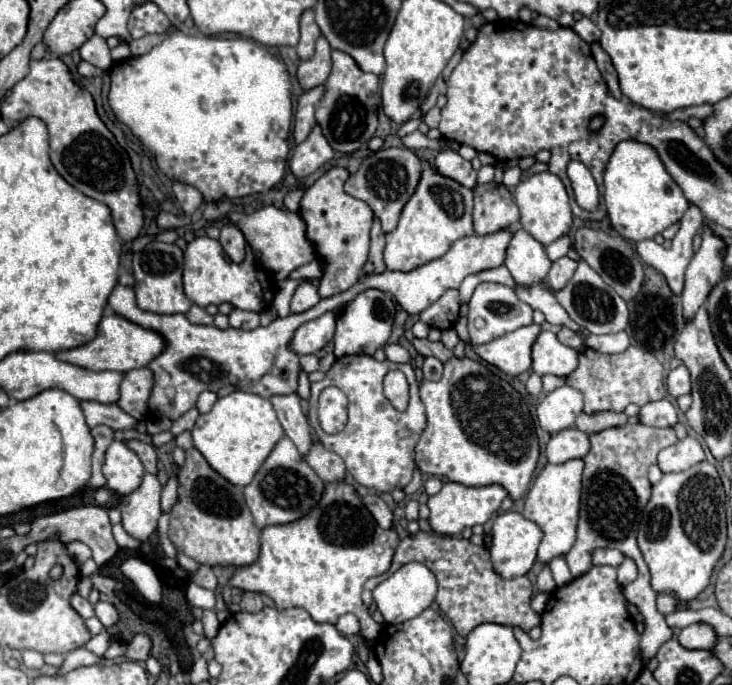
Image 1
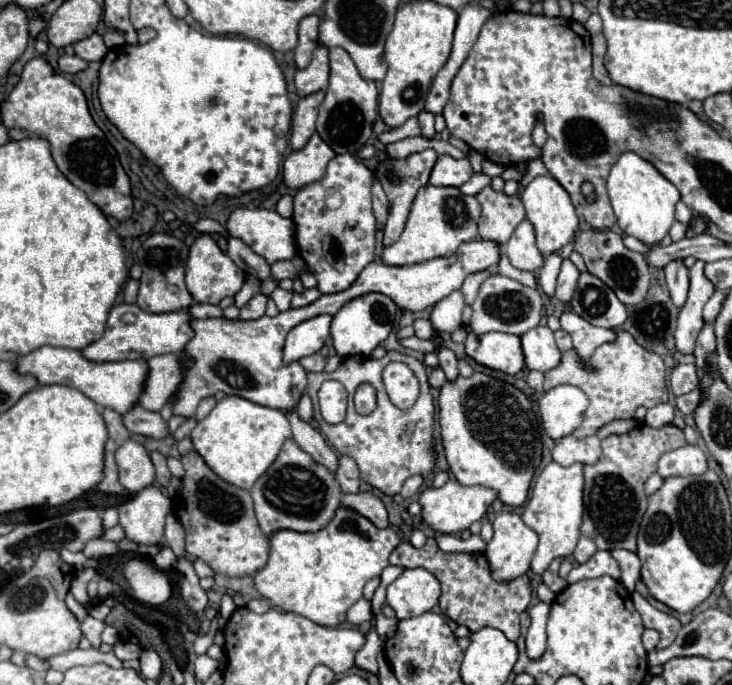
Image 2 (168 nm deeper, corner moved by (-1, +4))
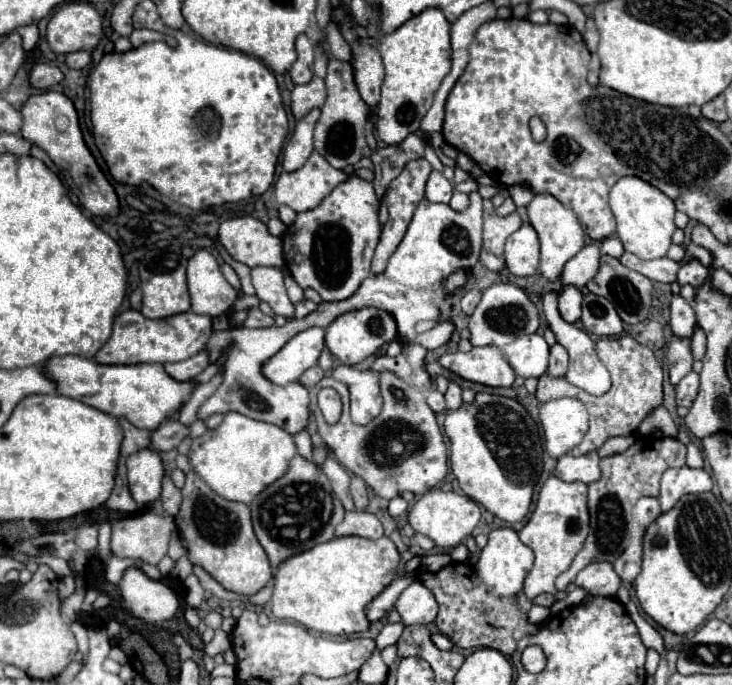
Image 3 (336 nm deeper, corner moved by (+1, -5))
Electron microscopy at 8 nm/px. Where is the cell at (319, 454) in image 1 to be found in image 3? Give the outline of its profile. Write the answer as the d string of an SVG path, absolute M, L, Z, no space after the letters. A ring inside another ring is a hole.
M353 477L351 479L351 495L353 495L353 501L355 501L355 507L357 509L365 509L369 499L367 499L367 491L365 491L365 483L361 477Z

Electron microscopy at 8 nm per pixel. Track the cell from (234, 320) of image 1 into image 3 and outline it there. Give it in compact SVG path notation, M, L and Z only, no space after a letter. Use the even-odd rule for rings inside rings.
M253 307L253 309L249 309L249 317L247 317L247 321L243 325L245 327L273 327L275 319L271 315L261 313L259 307Z

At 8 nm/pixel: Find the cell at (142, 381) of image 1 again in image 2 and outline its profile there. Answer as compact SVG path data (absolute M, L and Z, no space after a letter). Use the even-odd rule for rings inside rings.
M161 354L149 358L147 366L149 372L147 372L145 388L139 396L139 404L145 410L159 412L177 390L185 364L181 364L179 354Z

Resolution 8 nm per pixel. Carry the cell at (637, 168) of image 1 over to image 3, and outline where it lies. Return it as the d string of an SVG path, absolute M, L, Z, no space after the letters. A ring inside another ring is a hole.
M623 177L611 189L609 205L617 219L617 235L625 251L637 255L643 261L667 255L667 249L671 245L671 235L677 227L673 221L675 203L665 193L661 193L659 189L655 189L653 185L649 185L639 177Z

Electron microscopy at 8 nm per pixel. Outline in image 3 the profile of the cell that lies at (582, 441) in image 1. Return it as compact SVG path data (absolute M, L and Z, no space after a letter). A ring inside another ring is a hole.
M595 451L585 453L585 455L579 455L579 457L563 455L557 461L555 475L561 481L567 481L567 483L581 481L581 483L589 485L593 481L599 481L599 477L601 477L601 471L599 471L599 455Z

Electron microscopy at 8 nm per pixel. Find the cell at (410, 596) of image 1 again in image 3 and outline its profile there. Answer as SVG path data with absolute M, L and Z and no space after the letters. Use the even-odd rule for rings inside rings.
M415 581L415 585L409 585L401 593L401 597L395 603L395 609L401 613L405 625L433 623L439 611L435 595L421 581Z

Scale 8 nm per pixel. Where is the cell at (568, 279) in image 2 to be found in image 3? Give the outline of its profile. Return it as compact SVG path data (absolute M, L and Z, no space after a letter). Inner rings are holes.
M563 287L563 293L559 295L559 313L567 323L575 323L581 317L581 301L583 295L577 287Z

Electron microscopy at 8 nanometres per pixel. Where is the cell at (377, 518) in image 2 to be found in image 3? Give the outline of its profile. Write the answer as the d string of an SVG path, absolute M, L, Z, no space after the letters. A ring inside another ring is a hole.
M351 511L345 515L343 523L339 523L337 533L335 533L335 537L345 537L345 535L379 539L379 537L383 537L383 527L381 527L381 521L373 513Z

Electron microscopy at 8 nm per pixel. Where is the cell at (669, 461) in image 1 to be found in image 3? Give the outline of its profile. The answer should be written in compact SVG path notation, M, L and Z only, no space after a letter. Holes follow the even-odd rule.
M691 467L667 469L661 479L661 493L659 493L661 511L667 513L683 495L705 493L711 491L711 487L713 479L703 469L691 469Z

